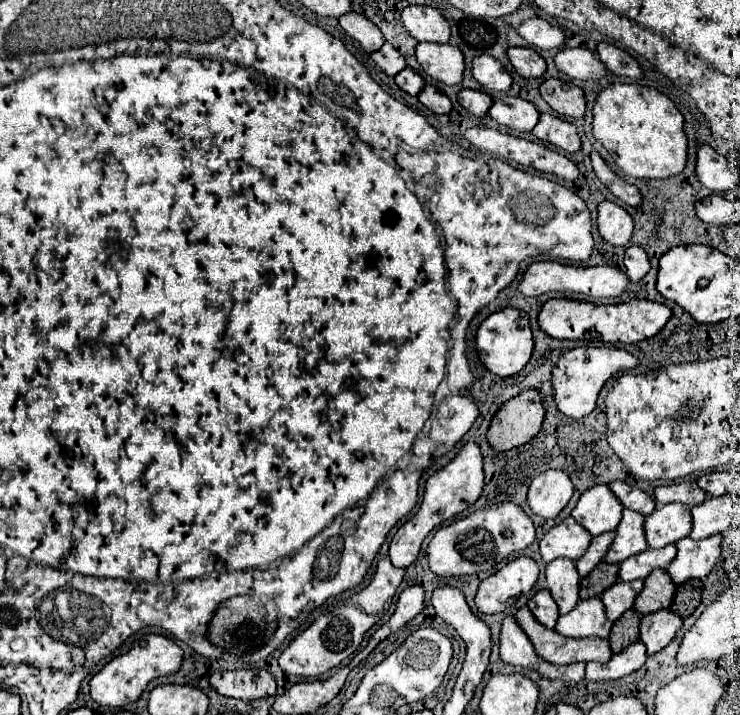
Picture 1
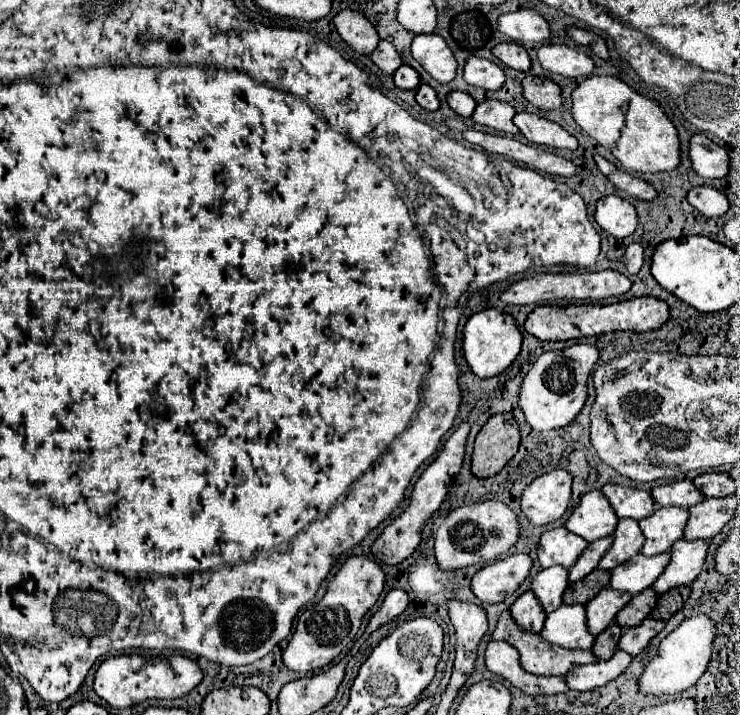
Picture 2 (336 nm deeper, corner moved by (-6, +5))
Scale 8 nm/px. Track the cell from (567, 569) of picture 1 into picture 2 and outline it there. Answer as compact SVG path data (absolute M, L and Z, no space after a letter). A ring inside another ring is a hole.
M562 565L542 569L532 581L532 591L546 613L552 613L562 605L562 593L566 591L566 587L568 587L568 569Z

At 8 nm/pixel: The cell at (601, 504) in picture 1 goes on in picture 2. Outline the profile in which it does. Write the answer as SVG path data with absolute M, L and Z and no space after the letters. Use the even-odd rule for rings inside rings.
M600 489L586 493L580 505L566 521L566 529L580 535L588 543L604 535L612 535L616 525L618 525L618 515L614 513L610 501L604 497Z

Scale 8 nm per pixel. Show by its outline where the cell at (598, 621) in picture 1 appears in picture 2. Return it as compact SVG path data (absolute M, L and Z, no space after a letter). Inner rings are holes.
M560 605L556 611L548 613L544 629L540 633L546 641L570 649L592 649L594 635L586 623L584 605Z

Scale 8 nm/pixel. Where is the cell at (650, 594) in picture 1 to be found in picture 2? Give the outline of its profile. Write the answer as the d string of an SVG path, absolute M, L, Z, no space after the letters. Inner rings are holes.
M652 587L644 589L642 593L634 595L634 597L628 601L628 605L618 613L616 623L622 625L624 629L628 629L628 627L636 627L638 623L642 623L642 621L650 615L650 611L654 609L656 601L658 601L656 591L654 591Z

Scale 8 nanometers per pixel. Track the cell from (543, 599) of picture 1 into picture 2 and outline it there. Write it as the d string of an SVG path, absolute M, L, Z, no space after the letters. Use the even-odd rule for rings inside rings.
M526 591L522 597L518 597L514 601L514 605L510 607L510 613L512 613L514 621L526 631L540 633L542 627L544 627L546 613L544 613L542 605L538 603L538 599L532 591Z

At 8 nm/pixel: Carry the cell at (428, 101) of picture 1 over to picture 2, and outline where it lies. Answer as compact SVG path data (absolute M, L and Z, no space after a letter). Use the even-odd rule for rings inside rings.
M422 83L422 85L418 87L416 101L418 101L420 107L424 107L424 109L428 109L428 111L436 111L436 109L440 109L440 101L438 101L436 91L434 91L430 85L426 85L426 83Z

